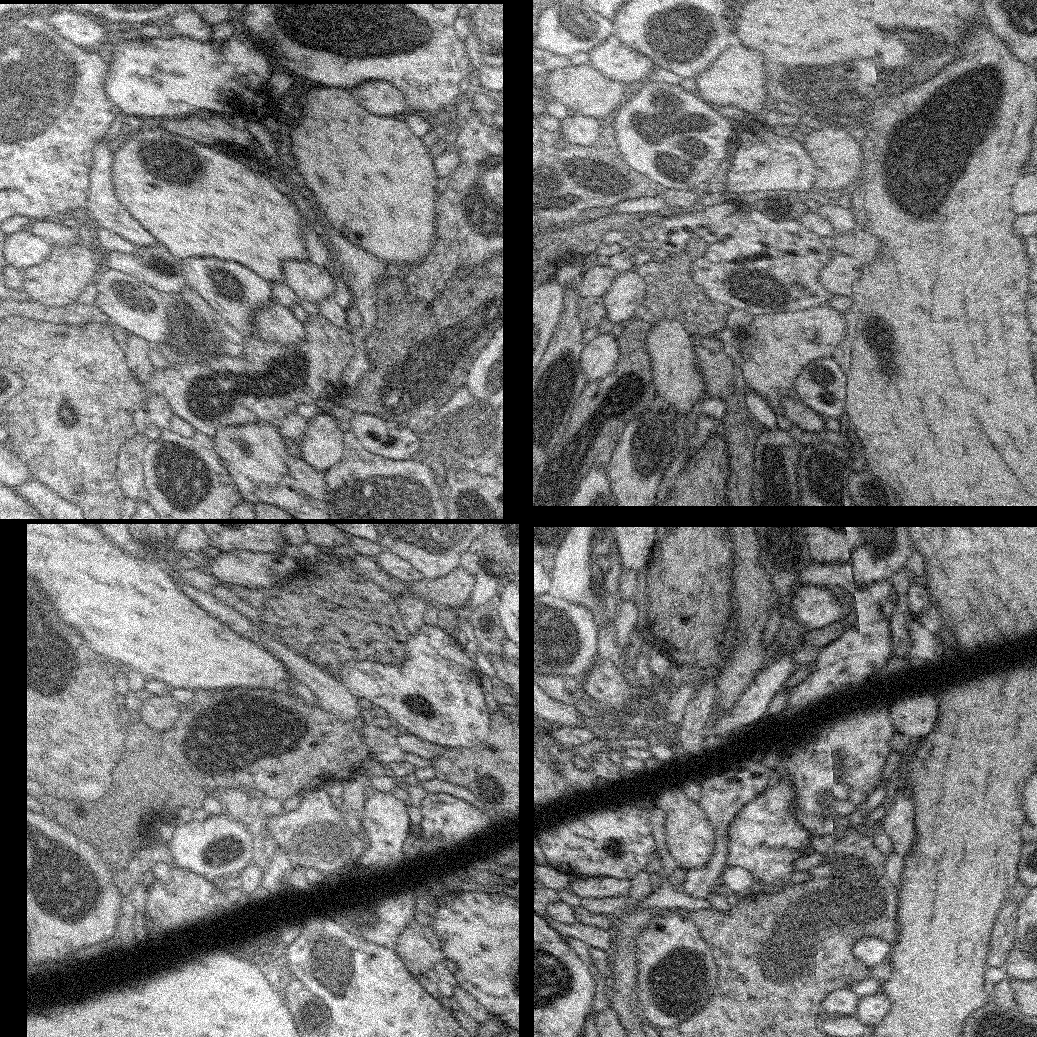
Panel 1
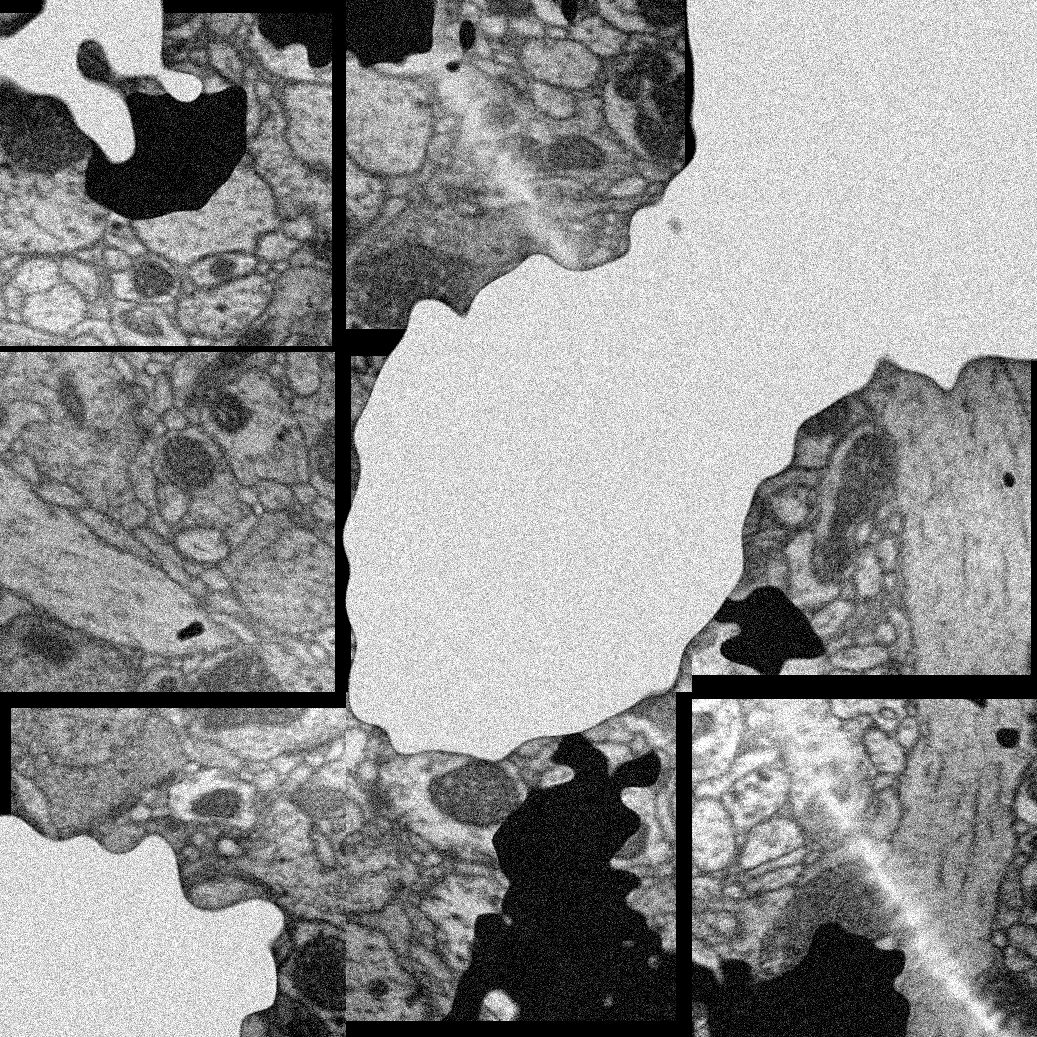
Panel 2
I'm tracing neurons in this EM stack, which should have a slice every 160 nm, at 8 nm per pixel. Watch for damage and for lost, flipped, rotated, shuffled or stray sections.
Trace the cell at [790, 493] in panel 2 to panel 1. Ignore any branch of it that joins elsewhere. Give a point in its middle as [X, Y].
[816, 607]

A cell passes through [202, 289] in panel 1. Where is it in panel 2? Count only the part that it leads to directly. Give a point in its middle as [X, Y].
[214, 272]

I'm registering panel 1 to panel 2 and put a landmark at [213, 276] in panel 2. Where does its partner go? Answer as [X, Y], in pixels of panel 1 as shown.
[223, 280]

